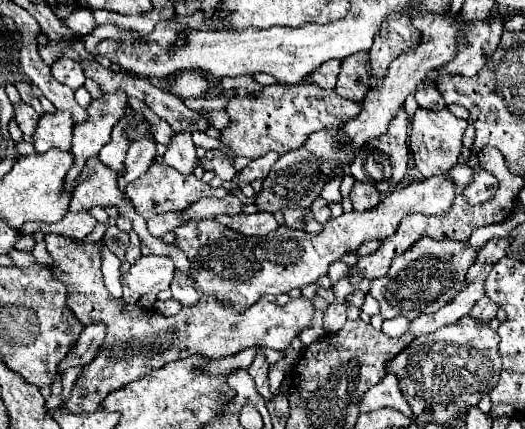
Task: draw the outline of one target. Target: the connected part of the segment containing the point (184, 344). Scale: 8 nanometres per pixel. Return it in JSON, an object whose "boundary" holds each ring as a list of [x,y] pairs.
{"boundary":[[[45,235],[45,243],[55,259],[55,265],[51,267],[53,275],[67,285],[67,307],[75,315],[75,319],[83,325],[91,325],[97,321],[107,325],[107,337],[103,341],[103,347],[77,377],[77,383],[73,385],[69,399],[63,403],[65,411],[95,411],[99,409],[105,395],[125,387],[127,383],[147,375],[149,371],[159,369],[161,363],[169,363],[173,359],[183,359],[195,353],[221,359],[225,355],[235,355],[245,347],[269,347],[285,351],[291,345],[291,341],[303,329],[309,329],[313,323],[313,299],[305,295],[291,299],[285,307],[261,299],[243,315],[227,311],[213,297],[203,295],[197,305],[185,307],[181,309],[181,313],[173,317],[165,317],[153,309],[127,305],[123,299],[109,297],[99,269],[101,251],[97,243],[79,247],[73,239],[61,235]]]}

